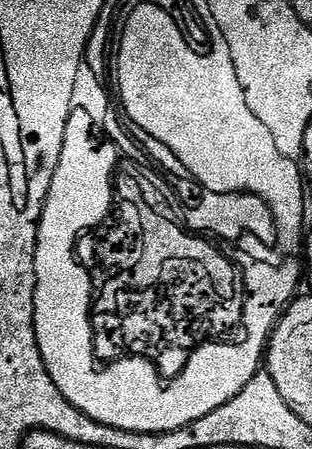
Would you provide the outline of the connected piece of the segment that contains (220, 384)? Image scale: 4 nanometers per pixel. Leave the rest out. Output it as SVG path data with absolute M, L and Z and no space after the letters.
M63 149L61 158L57 162L57 170L53 174L47 201L43 203L43 217L39 220L35 247L35 333L39 349L45 366L53 382L61 390L61 394L73 407L81 410L89 418L126 432L172 432L205 418L205 414L225 406L229 398L241 394L247 383L261 371L269 340L266 335L255 334L248 343L243 344L243 347L215 348L215 364L189 364L185 368L185 374L179 374L175 378L169 392L161 392L151 364L125 364L125 366L107 368L103 372L99 370L99 364L91 364L89 338L81 336L87 330L87 298L81 298L87 294L87 276L77 264L73 264L71 244L81 228L101 218L105 206L107 200L87 200L87 196L79 196L79 192L71 192L71 152Z

